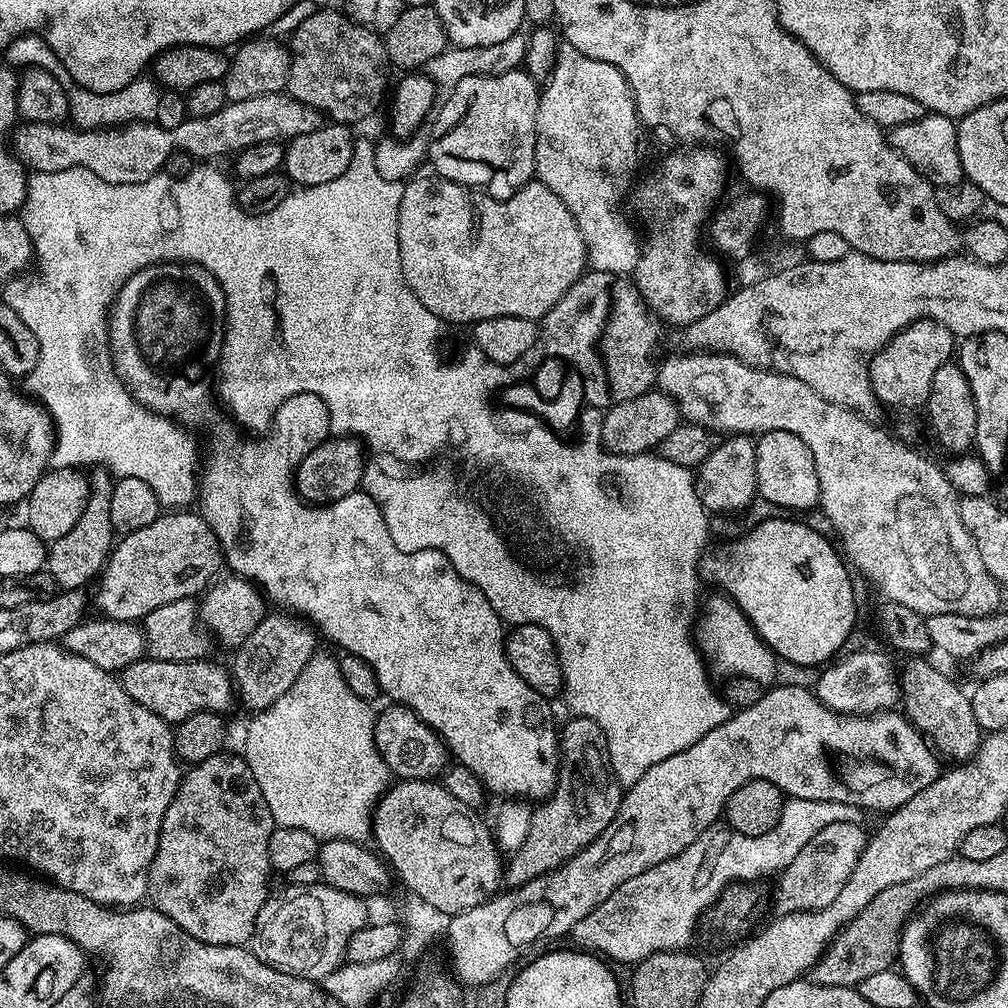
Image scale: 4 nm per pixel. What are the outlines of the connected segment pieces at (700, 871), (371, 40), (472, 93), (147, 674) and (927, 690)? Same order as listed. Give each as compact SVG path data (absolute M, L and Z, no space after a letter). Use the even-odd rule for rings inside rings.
M806 798L785 799L782 818L774 830L766 834L751 836L736 832L727 826L713 826L707 828L701 836L682 854L674 858L666 858L666 862L658 862L658 866L650 866L650 870L642 870L642 874L622 882L606 902L602 902L582 922L573 926L570 933L571 939L576 939L581 949L591 950L609 961L621 960L624 964L635 966L641 960L650 958L650 954L655 952L674 952L684 950L689 947L692 935L696 932L696 923L700 920L700 915L707 913L720 899L724 889L737 882L756 882L759 876L770 876L783 872L794 858L798 858L798 850L818 834L818 830L826 830L826 826L834 826L836 822L850 822L860 824L862 818L861 809L855 808L853 804L843 804L842 802L830 802L829 800L807 800Z
M340 10L305 15L290 37L292 65L287 91L335 123L356 126L359 120L374 115L390 92L388 75L394 71L394 63L383 38L379 31L356 24Z
M517 70L493 76L468 76L451 89L448 101L432 128L427 159L445 180L465 186L488 186L495 180L509 184L509 189L523 188L536 176L536 123L540 113L538 80L527 71Z
M145 658L126 666L124 671L119 673L118 679L126 690L126 694L130 694L130 698L134 698L134 702L138 702L142 706L146 706L146 710L158 714L158 718L162 718L169 726L175 726L186 718L190 718L190 714L199 712L224 714L227 713L226 710L231 706L232 700L234 704L234 681L229 669L227 667L219 668L210 661L211 659L205 658L190 662L166 662L165 660Z
M928 658L905 659L904 668L902 664L899 669L898 687L903 715L921 736L930 741L941 757L949 756L952 762L968 762L980 751L982 739L982 729L974 718L971 695L963 692L942 669L924 659Z

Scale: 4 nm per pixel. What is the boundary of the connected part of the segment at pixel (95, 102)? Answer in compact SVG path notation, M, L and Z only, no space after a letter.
M35 34L19 36L17 40L12 41L10 52L13 52L16 56L24 56L25 65L46 70L50 74L54 74L54 78L58 78L58 82L62 82L62 86L68 95L71 123L81 130L115 128L133 122L140 122L145 119L144 112L155 114L158 110L162 88L155 79L138 79L130 86L126 86L117 92L91 92L76 84L74 78L70 78L70 74L58 58L58 54L54 54L52 47L41 36Z

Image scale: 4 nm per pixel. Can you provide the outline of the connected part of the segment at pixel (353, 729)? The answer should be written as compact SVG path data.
M316 654L286 694L283 694L264 711L257 711L251 717L253 720L249 722L248 733L244 736L242 755L254 774L254 782L258 782L258 790L262 790L262 794L266 798L266 806L270 806L270 814L276 825L282 828L293 828L294 830L307 830L309 834L314 834L316 839L321 842L326 840L358 840L364 842L372 836L372 813L381 796L390 787L388 767L382 758L382 754L378 754L378 746L374 742L374 726L376 725L377 713L372 712L372 708L373 705L369 701L358 698L358 694L354 694L354 690L350 690L350 686L346 686L346 678L342 678L340 661L335 655L332 657Z

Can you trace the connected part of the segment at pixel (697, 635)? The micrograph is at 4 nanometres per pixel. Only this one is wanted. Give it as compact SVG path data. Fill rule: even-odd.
M715 595L699 605L694 621L694 639L715 687L725 700L745 708L758 702L758 698L765 696L769 688L776 687L778 657L756 633L756 628L748 621L748 615L738 607L731 596Z

